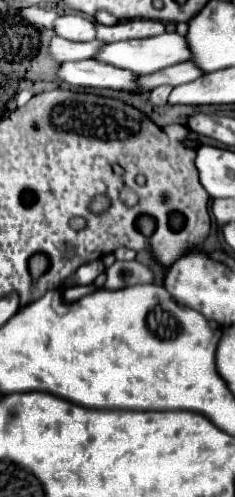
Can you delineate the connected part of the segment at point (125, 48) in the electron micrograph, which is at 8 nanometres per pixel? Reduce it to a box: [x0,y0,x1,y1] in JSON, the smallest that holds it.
[97,33,191,75]

